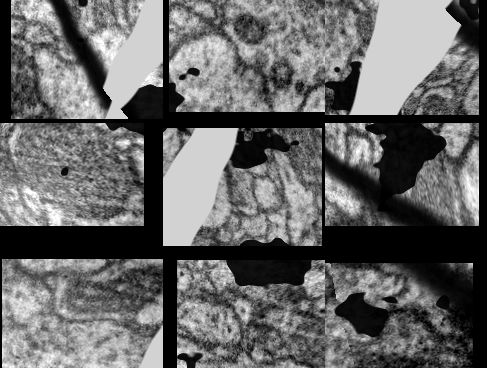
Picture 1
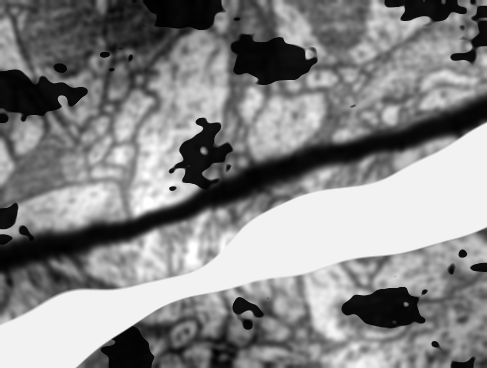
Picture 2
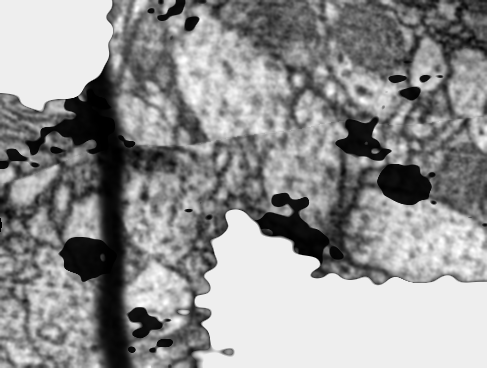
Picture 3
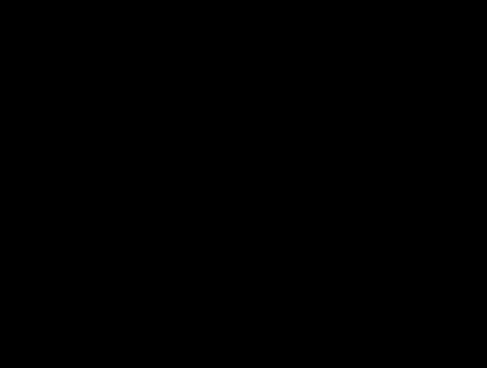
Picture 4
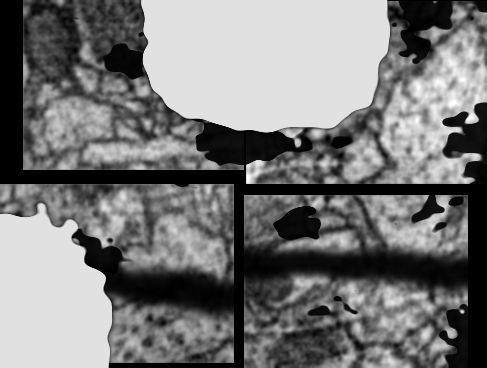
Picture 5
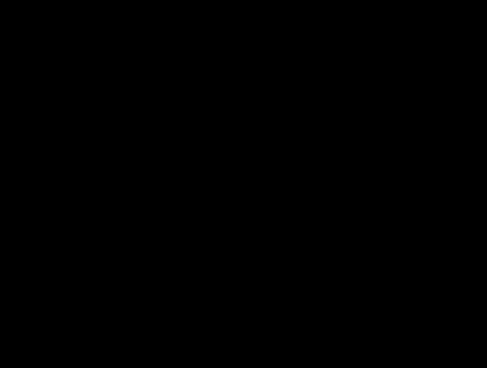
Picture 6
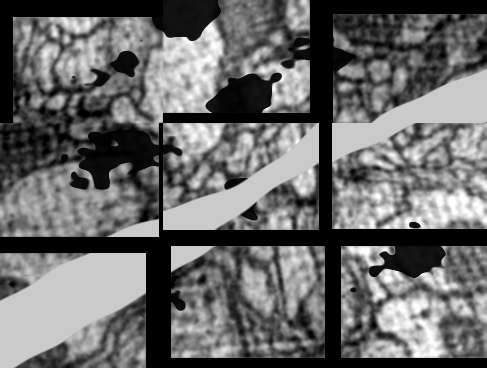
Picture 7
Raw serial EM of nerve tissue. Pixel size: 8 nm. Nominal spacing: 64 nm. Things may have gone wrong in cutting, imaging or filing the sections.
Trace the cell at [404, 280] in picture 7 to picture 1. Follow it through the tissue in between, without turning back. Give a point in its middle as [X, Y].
[302, 43]

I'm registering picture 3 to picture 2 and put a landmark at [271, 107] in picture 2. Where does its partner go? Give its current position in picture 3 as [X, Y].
[146, 105]

